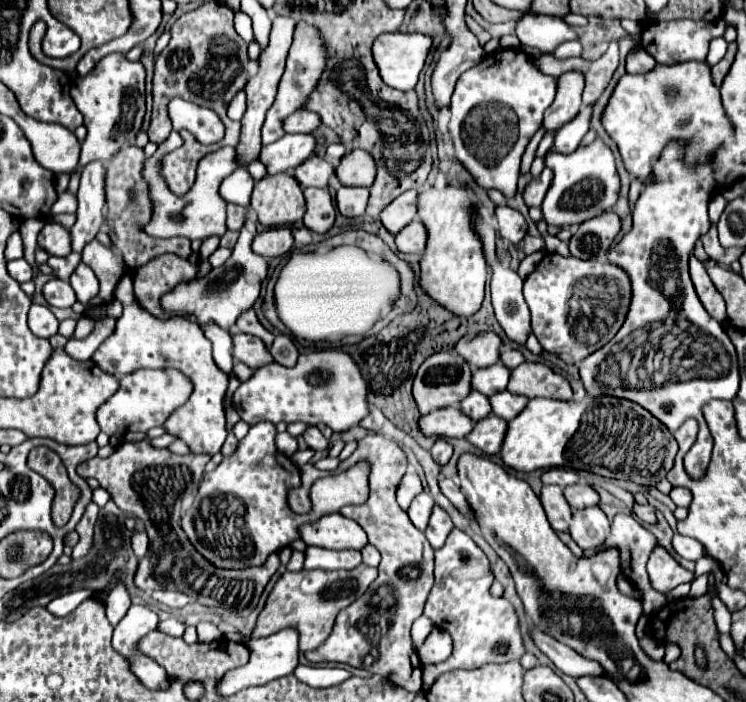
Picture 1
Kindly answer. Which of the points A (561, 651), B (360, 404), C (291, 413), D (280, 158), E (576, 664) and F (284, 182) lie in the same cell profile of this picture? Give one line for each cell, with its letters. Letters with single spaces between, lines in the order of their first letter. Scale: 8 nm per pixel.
A E
B C
D
F

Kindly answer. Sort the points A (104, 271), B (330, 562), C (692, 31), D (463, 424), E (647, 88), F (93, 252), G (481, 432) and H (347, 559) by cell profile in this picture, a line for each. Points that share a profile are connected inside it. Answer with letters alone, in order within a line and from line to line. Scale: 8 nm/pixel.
A F
B H
C
D
E
G

